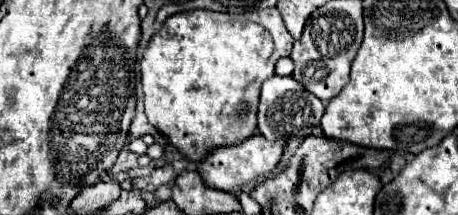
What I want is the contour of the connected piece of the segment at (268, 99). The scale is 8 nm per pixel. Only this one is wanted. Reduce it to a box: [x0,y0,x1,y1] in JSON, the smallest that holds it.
[259,77,323,141]

